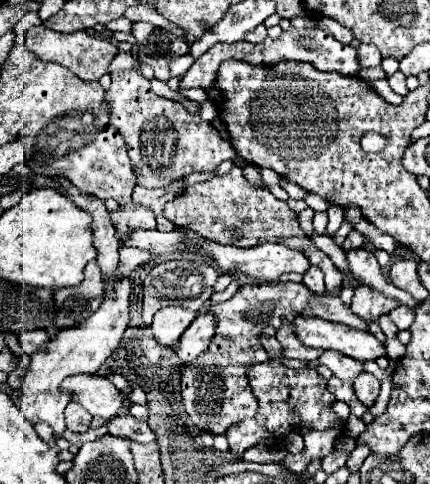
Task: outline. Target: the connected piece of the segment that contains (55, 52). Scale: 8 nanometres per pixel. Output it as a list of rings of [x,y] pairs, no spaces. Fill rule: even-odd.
[[[44,25],[30,27],[26,31],[26,45],[40,59],[64,65],[66,69],[70,69],[74,75],[78,75],[84,81],[98,81],[102,75],[106,75],[108,73],[108,65],[112,63],[112,59],[118,53],[118,47],[114,43],[104,41],[104,39],[100,39],[96,35],[88,35],[86,31],[58,33],[58,31],[52,31],[52,29],[44,27]]]

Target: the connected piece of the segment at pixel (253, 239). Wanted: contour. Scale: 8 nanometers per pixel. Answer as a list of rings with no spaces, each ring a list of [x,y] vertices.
[[[232,167],[230,173],[222,177],[212,177],[204,183],[194,183],[188,187],[180,197],[164,205],[164,217],[172,221],[176,227],[190,229],[198,235],[202,235],[208,241],[220,243],[220,245],[234,245],[234,247],[256,247],[262,243],[284,243],[292,249],[302,251],[308,255],[310,263],[320,267],[324,273],[326,289],[332,295],[340,293],[344,275],[334,267],[332,259],[322,253],[300,229],[298,215],[284,203],[278,201],[270,191],[250,187],[246,177],[242,175],[240,167]]]

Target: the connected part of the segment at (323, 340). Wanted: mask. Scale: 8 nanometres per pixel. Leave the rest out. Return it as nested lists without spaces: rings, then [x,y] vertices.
[[[298,317],[292,325],[296,327],[298,339],[308,347],[334,349],[362,363],[386,357],[384,345],[368,331],[340,323],[328,323],[324,319],[302,319],[302,317]]]

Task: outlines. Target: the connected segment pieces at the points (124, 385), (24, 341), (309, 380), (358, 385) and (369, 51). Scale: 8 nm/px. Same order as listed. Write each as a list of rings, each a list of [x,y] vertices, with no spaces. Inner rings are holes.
[[[108,372],[108,374],[106,375],[106,377],[112,382],[114,383],[114,385],[117,387],[117,389],[119,391],[121,391],[121,393],[124,396],[128,396],[130,394],[130,388],[128,386],[128,381],[127,379],[117,373],[113,373],[113,372]]]
[[[42,329],[22,331],[22,333],[18,335],[18,343],[20,343],[20,347],[22,347],[22,351],[24,351],[26,355],[34,355],[34,353],[38,351],[38,347],[40,347],[42,343],[46,343],[48,339],[50,339],[48,333],[42,331]]]
[[[272,359],[248,367],[248,379],[254,395],[258,397],[258,413],[252,419],[240,421],[236,427],[230,427],[226,437],[230,443],[230,455],[240,457],[248,447],[254,447],[264,439],[280,439],[292,431],[294,417],[300,417],[304,427],[308,429],[330,429],[336,425],[336,413],[330,409],[336,397],[326,389],[326,379],[316,373],[312,367],[290,369],[280,361]]]
[[[364,373],[364,375],[360,375],[360,379],[356,379],[354,393],[362,405],[372,407],[378,393],[380,393],[380,381],[372,373]]]
[[[361,44],[356,49],[358,53],[358,61],[361,67],[376,67],[376,65],[382,63],[382,55],[380,55],[380,51],[378,51],[376,46]],[[370,57],[372,57],[372,59],[370,59]]]

